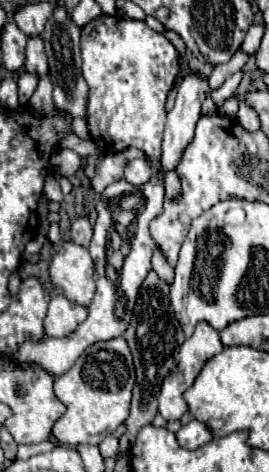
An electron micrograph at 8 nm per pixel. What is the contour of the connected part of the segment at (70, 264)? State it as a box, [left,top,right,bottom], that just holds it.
[50,240,96,306]

